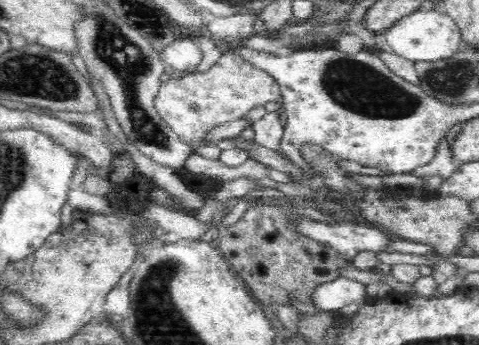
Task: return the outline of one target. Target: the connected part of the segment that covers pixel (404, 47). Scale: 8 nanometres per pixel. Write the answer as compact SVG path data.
M420 8L398 20L392 28L383 33L388 46L397 55L413 61L415 64L419 61L435 62L451 59L461 50L463 42L458 25L446 13L436 9Z

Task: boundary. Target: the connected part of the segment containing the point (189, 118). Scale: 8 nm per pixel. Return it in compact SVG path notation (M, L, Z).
M223 50L221 58L208 72L173 74L160 86L153 103L162 119L184 142L196 149L198 154L219 160L221 150L216 142L207 142L205 134L215 126L238 120L252 108L272 100L282 100L282 88L278 81L243 60L237 52Z

